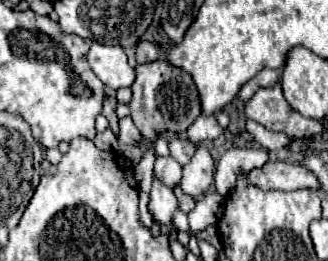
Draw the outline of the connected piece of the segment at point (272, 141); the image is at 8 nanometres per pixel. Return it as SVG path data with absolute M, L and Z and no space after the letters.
M247 120L245 130L247 130L249 134L253 134L255 140L261 142L261 146L267 148L267 150L279 150L279 148L285 148L285 146L293 140L293 138L289 138L287 134L279 134L279 132L275 134L275 132L269 132L269 130L265 130L263 126L259 126L259 124L253 122L253 120Z

